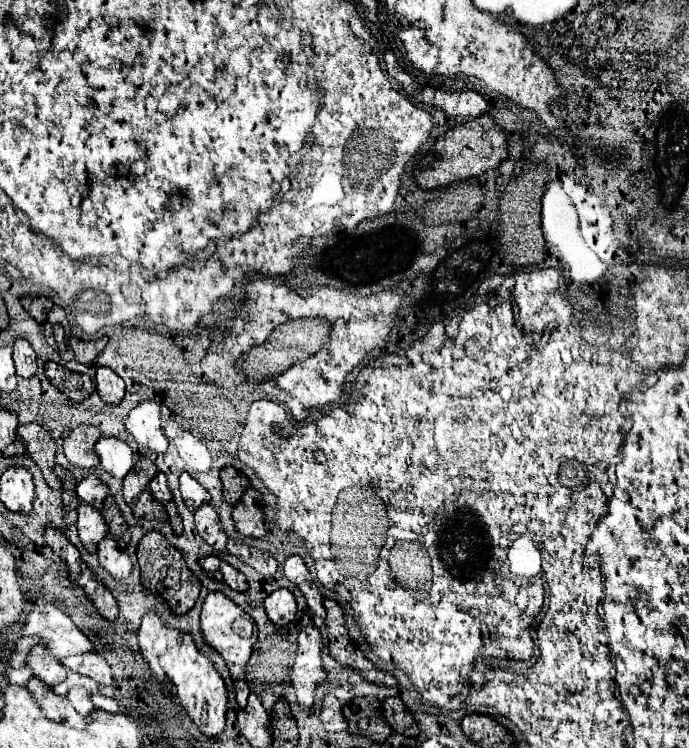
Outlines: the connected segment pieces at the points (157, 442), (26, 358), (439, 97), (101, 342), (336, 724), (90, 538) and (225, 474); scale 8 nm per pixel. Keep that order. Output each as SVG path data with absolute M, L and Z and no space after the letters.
M147 400L137 404L129 418L125 420L127 434L133 436L137 444L149 446L153 452L165 452L167 450L167 438L161 430L161 418L159 418L159 404L155 400Z
M19 338L13 346L13 360L17 366L17 374L21 378L31 378L37 372L37 362L35 362L35 352L31 344L23 338Z
M437 88L421 90L421 102L441 108L449 116L479 116L485 110L485 100L481 94L465 90L465 92L445 92Z
M69 338L69 346L73 350L73 356L77 362L83 362L83 364L89 364L93 362L99 352L105 348L107 344L107 338L99 338L95 342L85 342L85 340L79 340L79 338Z
M327 694L321 704L321 722L327 732L343 732L347 728L347 720L343 718L341 704L333 694Z
M85 504L77 506L77 514L79 514L79 520L77 520L79 540L89 552L95 552L97 544L107 536L107 526L103 522L103 516L95 508Z
M223 468L221 482L223 482L223 500L227 504L235 504L241 498L243 490L249 486L249 480L235 468Z

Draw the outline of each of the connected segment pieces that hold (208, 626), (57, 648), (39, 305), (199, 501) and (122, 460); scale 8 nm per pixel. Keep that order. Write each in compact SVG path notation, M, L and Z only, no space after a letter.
M211 592L207 596L207 600L203 604L203 610L201 610L201 634L203 634L205 644L211 646L213 650L217 650L225 658L229 670L231 670L231 666L237 666L237 668L245 670L247 660L251 658L251 648L257 640L255 622L237 604L233 604L225 594Z
M35 604L27 612L21 636L39 636L55 658L67 658L93 650L87 636L73 626L71 618L53 604Z
M27 296L27 298L23 298L23 308L39 322L39 324L43 324L45 322L45 318L47 318L47 314L49 314L49 310L53 308L53 302L49 300L49 298L31 298L31 296Z
M183 472L179 476L179 490L181 490L181 498L189 510L197 510L199 506L207 504L211 498L209 492L195 478L191 478L187 472Z
M99 438L99 442L95 444L95 454L99 458L99 468L119 480L125 478L133 468L131 448L117 438Z

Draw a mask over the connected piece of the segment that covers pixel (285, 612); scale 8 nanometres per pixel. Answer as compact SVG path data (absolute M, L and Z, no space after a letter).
M285 588L271 592L263 600L263 608L267 612L267 618L277 626L287 626L289 622L293 622L295 614L297 614L297 602L295 602L293 594Z

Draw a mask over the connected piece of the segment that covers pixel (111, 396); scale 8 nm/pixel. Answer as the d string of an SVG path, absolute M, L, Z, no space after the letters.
M103 366L103 368L97 370L97 374L95 374L95 386L97 386L97 394L107 404L119 404L123 400L125 382L111 368Z

